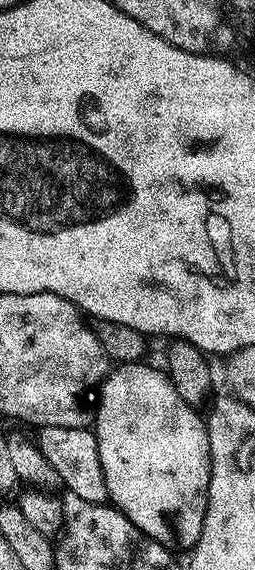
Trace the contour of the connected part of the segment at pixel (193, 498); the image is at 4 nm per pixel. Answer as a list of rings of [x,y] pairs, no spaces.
[[[150,362],[117,365],[113,370],[107,372],[106,379],[102,381],[100,391],[96,396],[96,411],[92,431],[98,443],[100,466],[104,470],[104,482],[106,483],[109,503],[119,512],[125,514],[145,536],[160,542],[164,547],[171,550],[179,550],[178,548],[193,549],[195,542],[202,533],[202,523],[206,513],[206,501],[208,499],[206,487],[210,484],[210,443],[206,433],[205,419],[201,415],[198,417],[198,411],[199,409],[195,405],[184,402],[184,398],[180,398],[180,394],[176,394],[170,377],[166,375],[165,371],[161,367],[153,368]]]

